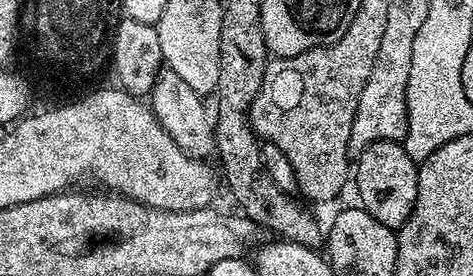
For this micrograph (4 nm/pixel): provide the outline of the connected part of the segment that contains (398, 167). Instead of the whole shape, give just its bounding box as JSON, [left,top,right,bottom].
[353,141,418,230]

